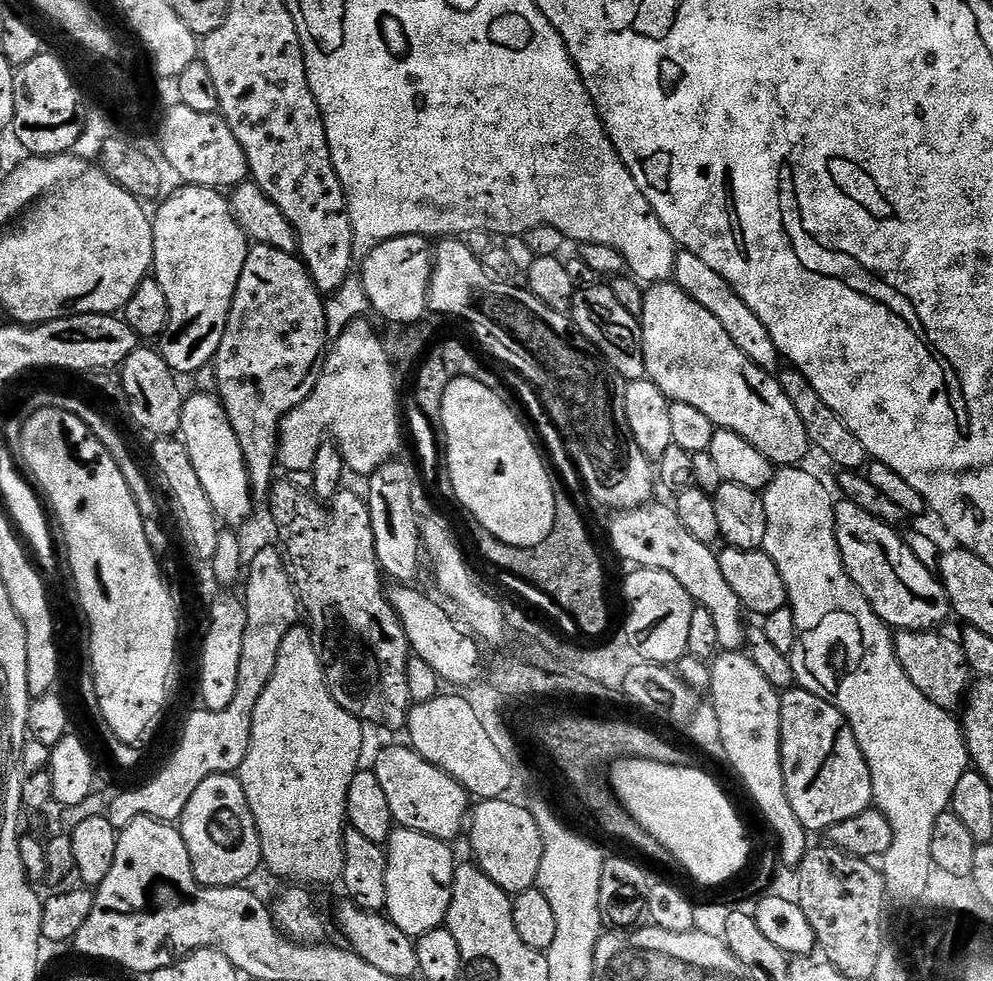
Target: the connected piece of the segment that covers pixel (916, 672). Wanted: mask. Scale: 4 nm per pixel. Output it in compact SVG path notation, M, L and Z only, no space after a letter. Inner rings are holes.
M897 631L894 636L896 657L904 671L903 679L914 682L930 702L939 708L956 710L965 703L974 680L974 673L966 662L963 644L948 636L939 636L939 631L905 632Z

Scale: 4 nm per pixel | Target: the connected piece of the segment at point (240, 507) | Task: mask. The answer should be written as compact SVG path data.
M204 392L197 396L189 395L182 406L178 436L186 446L186 454L190 454L190 462L210 498L210 506L214 506L217 520L224 526L244 523L254 512L252 487L248 481L242 446L238 446L238 434L234 434L234 426L230 426L230 418L219 399Z

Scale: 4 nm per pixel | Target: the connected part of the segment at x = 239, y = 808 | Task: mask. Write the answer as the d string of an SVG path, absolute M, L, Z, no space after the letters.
M233 774L230 776L211 776L210 778L206 778L206 782L202 782L202 786L198 786L198 790L194 790L194 794L190 798L190 802L186 802L186 810L182 815L180 815L178 827L180 829L180 833L182 834L182 838L186 842L186 850L190 854L190 862L192 863L192 869L196 875L196 880L199 884L203 884L204 887L235 888L237 886L243 885L245 882L248 882L248 879L250 879L256 871L261 871L264 855L262 854L262 846L260 845L260 835L256 829L254 814L246 802L246 794L240 785L239 775Z

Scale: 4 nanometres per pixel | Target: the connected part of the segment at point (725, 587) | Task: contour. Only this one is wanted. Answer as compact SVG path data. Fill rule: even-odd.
M649 502L643 508L624 510L619 514L613 515L616 517L613 518L612 525L608 528L608 536L612 539L613 550L626 563L632 564L628 566L662 570L666 574L678 578L682 582L684 589L692 596L693 601L712 615L714 630L717 631L719 647L725 652L741 651L746 644L745 613L742 611L740 599L734 594L734 590L730 590L730 582L726 582L726 574L722 574L719 555L715 551L712 553L713 549L709 545L698 542L698 538L694 538L694 534L690 534L690 530L686 530L686 526L682 526L675 507L668 505L667 508L664 504L656 503Z

